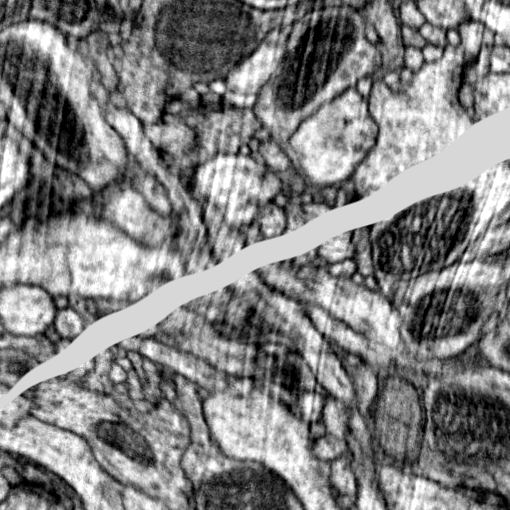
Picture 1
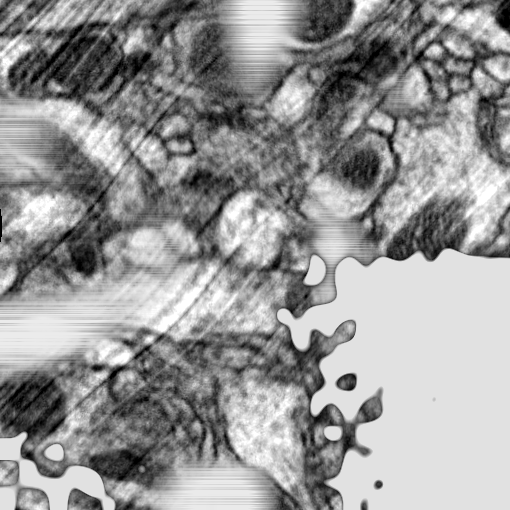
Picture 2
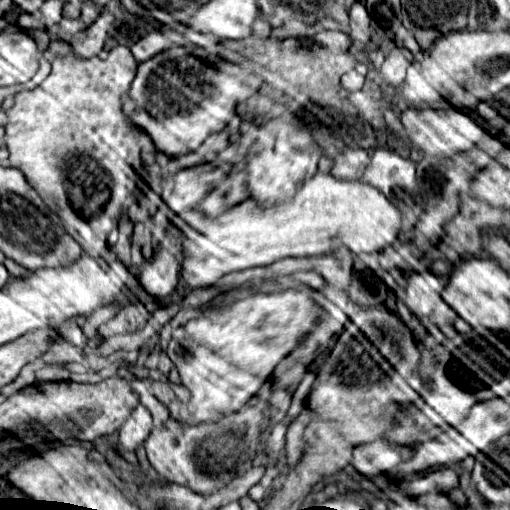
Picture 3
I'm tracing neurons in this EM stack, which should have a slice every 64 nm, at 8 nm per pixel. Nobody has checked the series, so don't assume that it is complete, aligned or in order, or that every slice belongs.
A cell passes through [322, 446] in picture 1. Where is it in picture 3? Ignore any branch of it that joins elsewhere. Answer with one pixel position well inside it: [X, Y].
[178, 412]

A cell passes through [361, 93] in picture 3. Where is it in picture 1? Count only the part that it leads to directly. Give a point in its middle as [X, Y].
[172, 137]

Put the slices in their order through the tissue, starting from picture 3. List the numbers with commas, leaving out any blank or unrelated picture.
3, 2, 1

